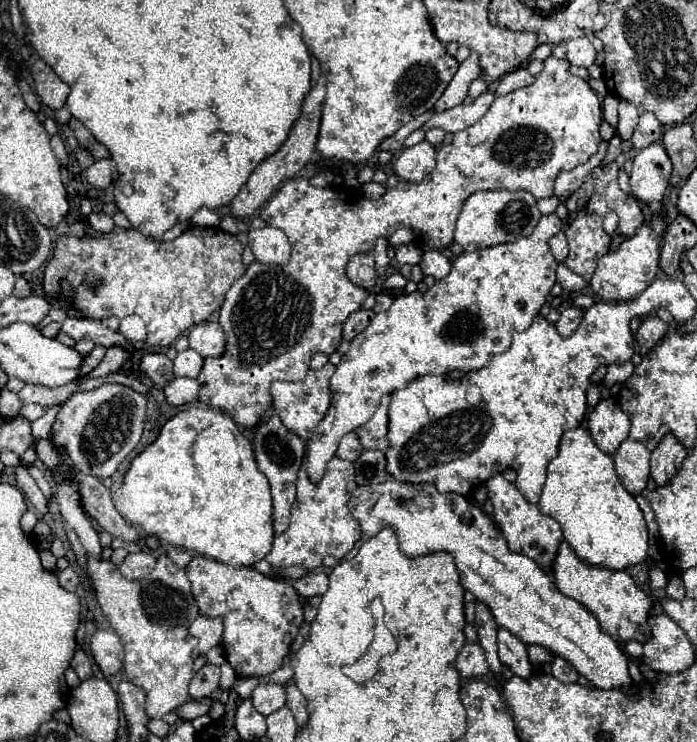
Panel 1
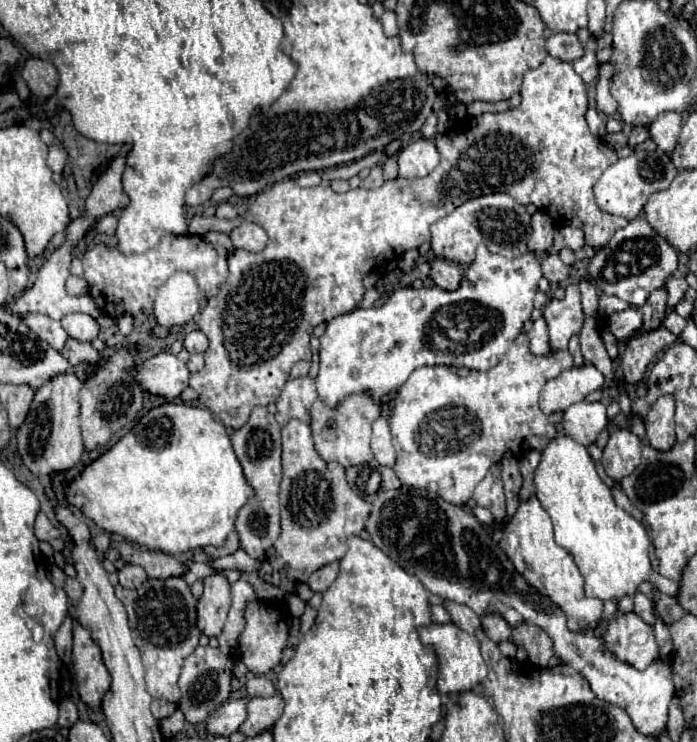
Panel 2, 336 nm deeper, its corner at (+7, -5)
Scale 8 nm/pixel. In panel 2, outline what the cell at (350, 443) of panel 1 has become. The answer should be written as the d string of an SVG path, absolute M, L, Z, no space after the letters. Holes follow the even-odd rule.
M363 392L345 396L337 408L329 408L321 398L317 398L309 408L315 450L325 462L337 462L343 468L369 462L373 458L371 446L369 446L371 424L379 418L379 414L381 414L381 404L373 396L363 394Z

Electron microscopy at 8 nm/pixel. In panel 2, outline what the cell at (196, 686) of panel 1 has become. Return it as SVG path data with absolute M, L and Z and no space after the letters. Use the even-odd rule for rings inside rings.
M197 646L195 652L185 660L179 678L179 686L181 686L179 710L185 714L189 722L203 722L211 714L211 710L215 710L223 700L229 698L231 668L233 668L233 658L223 654L219 648L211 648L211 646Z

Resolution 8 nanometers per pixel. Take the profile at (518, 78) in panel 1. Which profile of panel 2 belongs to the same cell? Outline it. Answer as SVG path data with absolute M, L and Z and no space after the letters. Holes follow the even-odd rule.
M501 100L501 102L473 102L467 106L467 114L469 116L479 116L485 112L505 112L509 110L509 102Z

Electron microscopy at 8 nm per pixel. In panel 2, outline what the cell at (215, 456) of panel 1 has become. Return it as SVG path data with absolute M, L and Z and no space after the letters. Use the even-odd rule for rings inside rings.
M167 402L161 406L151 408L115 446L111 446L105 454L101 454L97 460L93 460L91 464L87 464L83 468L83 472L73 480L73 482L63 482L63 490L67 494L67 500L71 506L79 508L91 522L95 522L99 528L119 534L125 540L131 543L145 546L150 550L163 550L167 554L185 554L191 552L195 548L203 548L203 546L221 546L227 538L229 532L235 530L235 514L237 510L247 502L247 498L253 494L251 486L247 486L247 480L243 478L243 468L239 466L239 460L231 448L231 440L227 436L227 430L221 422L213 420L213 414L205 407L193 406L190 403L171 403Z

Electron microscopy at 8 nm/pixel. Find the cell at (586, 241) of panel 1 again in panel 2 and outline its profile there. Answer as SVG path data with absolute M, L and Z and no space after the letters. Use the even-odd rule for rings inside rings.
M551 254L551 256L543 258L541 260L541 268L543 268L543 276L549 282L555 282L555 284L563 282L569 276L569 272L571 272L571 266L563 264L561 258L559 258L559 254Z

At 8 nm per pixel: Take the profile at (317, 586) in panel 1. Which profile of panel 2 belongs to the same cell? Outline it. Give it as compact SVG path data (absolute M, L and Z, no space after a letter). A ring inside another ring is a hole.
M331 562L331 564L319 568L317 572L313 572L311 578L307 580L307 584L311 586L313 592L325 592L335 582L337 574L339 574L339 562Z

